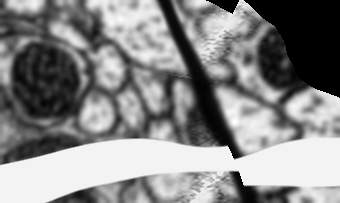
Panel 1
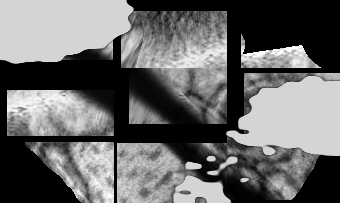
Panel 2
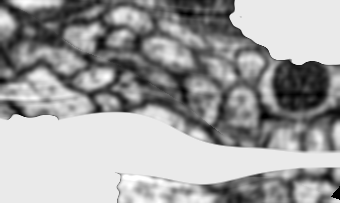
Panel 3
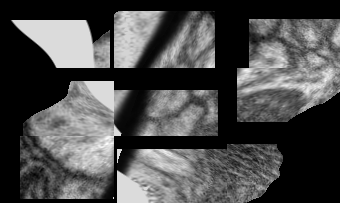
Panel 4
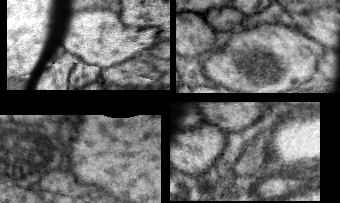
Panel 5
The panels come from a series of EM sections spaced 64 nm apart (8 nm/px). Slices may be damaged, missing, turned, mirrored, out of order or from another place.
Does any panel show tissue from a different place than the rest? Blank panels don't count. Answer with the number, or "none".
none

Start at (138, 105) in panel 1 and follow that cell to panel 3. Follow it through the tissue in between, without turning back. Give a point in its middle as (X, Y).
(222, 71)

